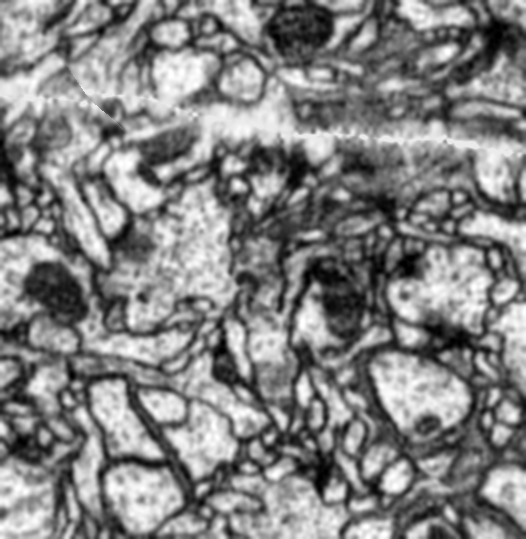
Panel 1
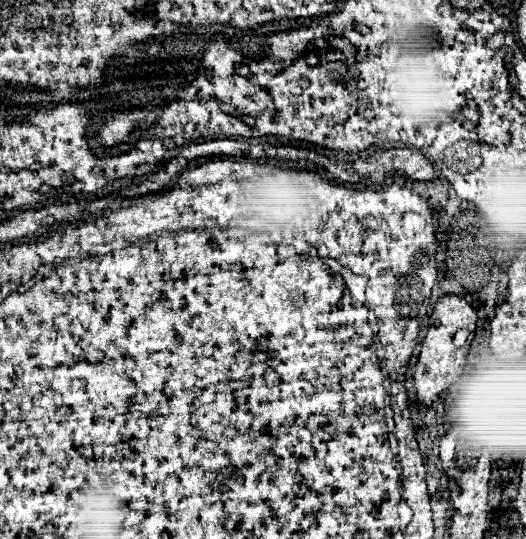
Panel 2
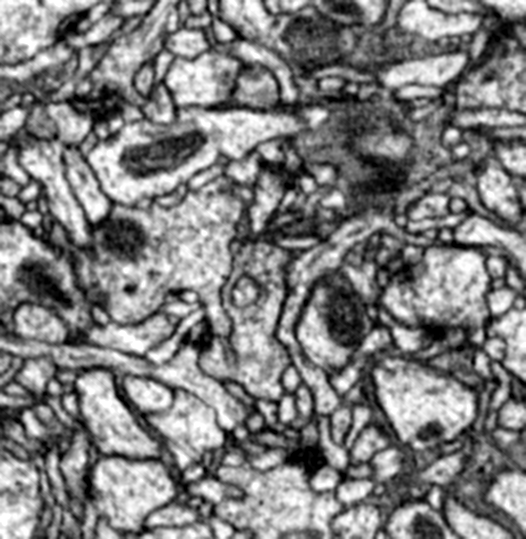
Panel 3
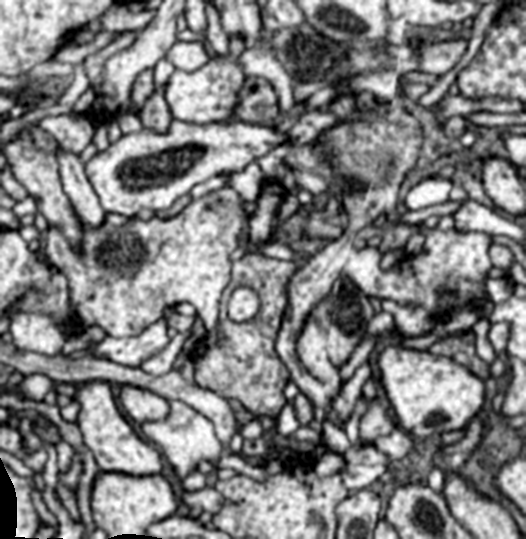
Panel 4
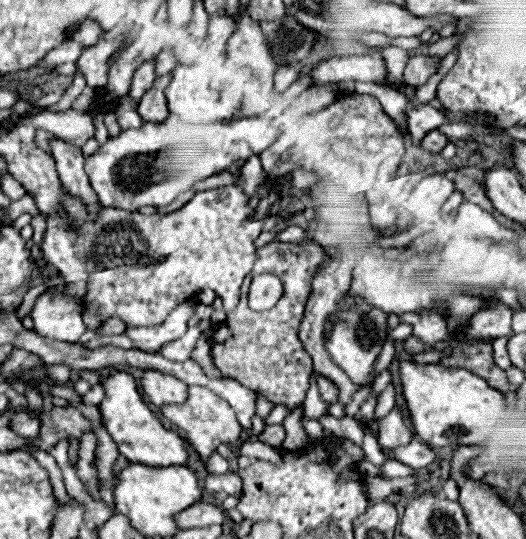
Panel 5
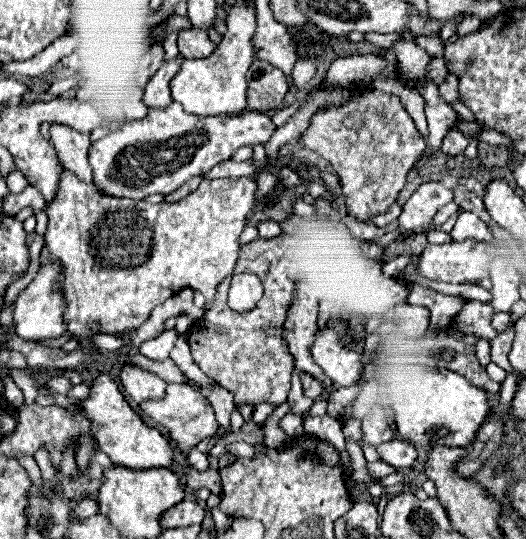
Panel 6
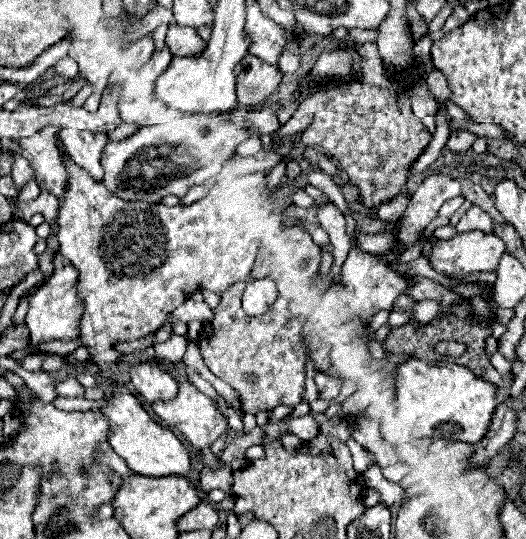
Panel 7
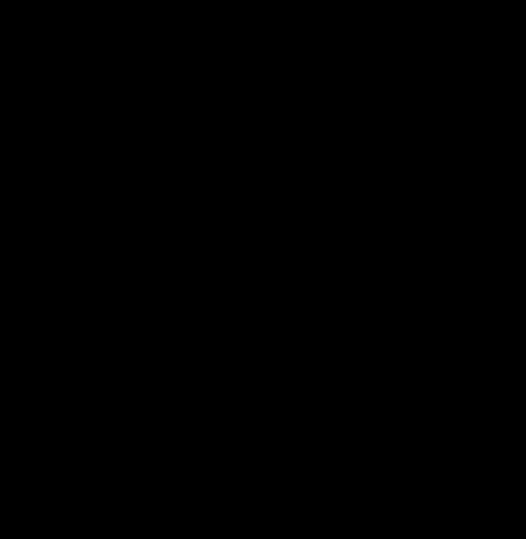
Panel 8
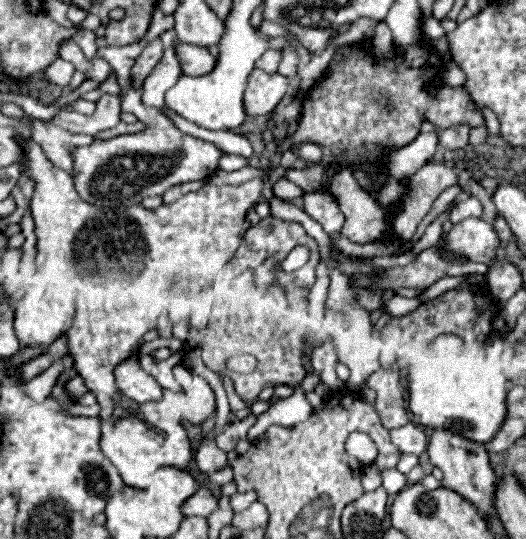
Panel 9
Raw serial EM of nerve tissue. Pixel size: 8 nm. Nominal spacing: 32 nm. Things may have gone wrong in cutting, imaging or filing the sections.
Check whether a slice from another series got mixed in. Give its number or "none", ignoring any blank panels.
2

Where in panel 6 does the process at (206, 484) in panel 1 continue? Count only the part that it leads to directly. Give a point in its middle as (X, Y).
(197, 460)

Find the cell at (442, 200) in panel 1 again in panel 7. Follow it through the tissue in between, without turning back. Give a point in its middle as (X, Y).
(439, 188)

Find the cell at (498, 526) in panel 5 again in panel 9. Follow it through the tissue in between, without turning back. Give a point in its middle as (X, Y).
(466, 466)

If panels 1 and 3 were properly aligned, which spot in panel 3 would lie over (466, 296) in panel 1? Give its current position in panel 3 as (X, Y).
(466, 303)

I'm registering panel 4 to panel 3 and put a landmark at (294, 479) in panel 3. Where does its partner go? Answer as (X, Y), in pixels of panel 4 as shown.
(292, 492)

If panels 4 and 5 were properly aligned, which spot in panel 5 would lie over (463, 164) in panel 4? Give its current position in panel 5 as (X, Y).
(465, 168)

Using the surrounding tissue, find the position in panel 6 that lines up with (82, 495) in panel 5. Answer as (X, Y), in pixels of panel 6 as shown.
(63, 495)

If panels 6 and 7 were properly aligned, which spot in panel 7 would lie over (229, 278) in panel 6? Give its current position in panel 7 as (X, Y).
(242, 282)

